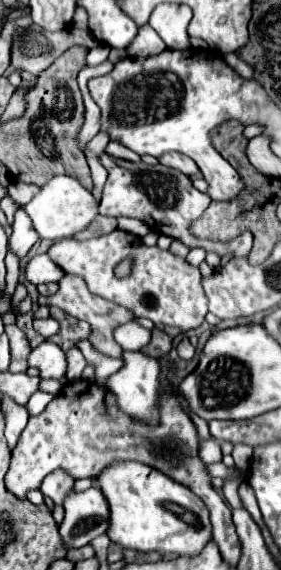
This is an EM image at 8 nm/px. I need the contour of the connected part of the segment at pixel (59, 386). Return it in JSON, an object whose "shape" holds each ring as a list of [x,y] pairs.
{"shape":[[[42,379],[40,381],[40,391],[46,391],[46,393],[58,393],[58,391],[62,391],[64,387],[68,385],[68,381],[66,379]]]}

